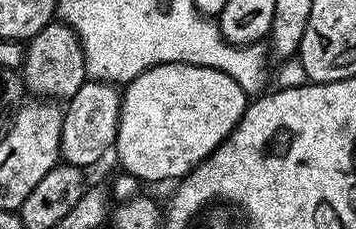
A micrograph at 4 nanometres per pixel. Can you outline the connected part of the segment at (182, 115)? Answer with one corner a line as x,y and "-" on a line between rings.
156,65
145,69
134,81
124,86
121,94
121,114
117,128
115,154
121,160
121,169
135,176
141,183
147,181
176,182
188,177
200,161
207,159
231,135
239,123
247,104
247,95
223,71
198,65

